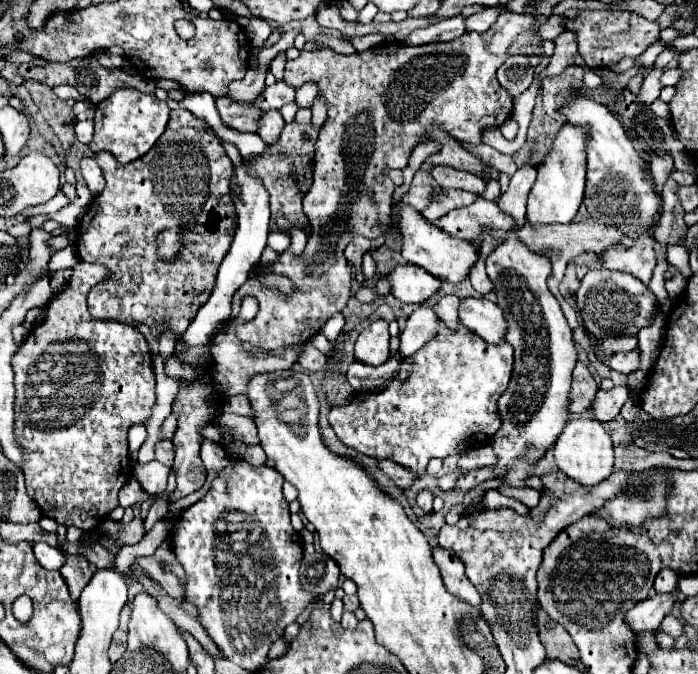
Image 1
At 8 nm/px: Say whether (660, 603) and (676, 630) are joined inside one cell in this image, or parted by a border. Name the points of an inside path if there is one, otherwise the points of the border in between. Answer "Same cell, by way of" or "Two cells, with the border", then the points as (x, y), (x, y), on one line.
Two cells, with the border (656, 632), (657, 628), (659, 628), (659, 626), (661, 625), (661, 622), (672, 613)

